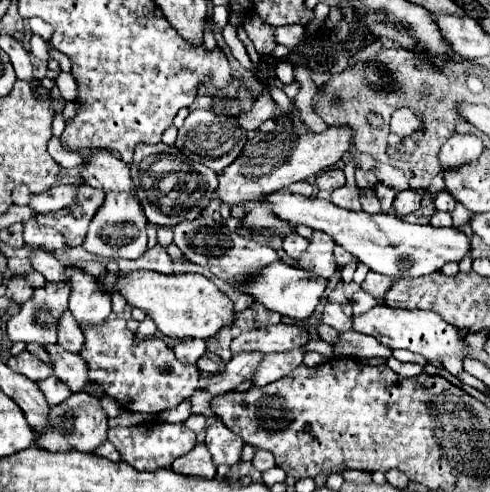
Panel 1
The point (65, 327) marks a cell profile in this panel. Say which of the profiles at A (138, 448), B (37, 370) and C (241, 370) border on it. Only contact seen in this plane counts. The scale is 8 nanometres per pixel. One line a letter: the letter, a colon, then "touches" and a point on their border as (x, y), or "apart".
A: apart
B: apart
C: touches (84, 338)

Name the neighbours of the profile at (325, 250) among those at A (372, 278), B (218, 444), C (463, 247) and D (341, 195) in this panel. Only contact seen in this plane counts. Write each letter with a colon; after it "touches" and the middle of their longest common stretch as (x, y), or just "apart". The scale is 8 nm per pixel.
A: apart
B: apart
C: touches (326, 234)
D: apart

